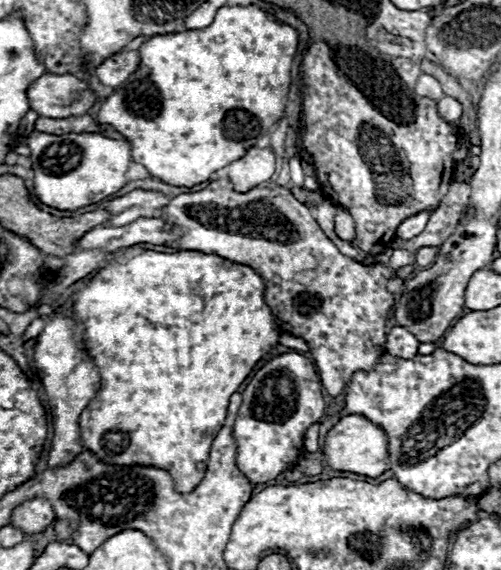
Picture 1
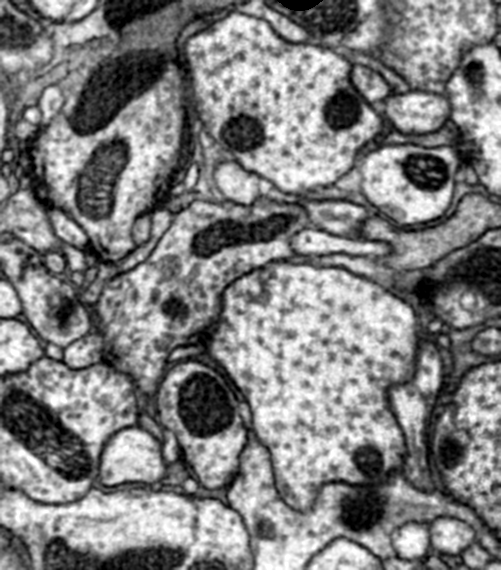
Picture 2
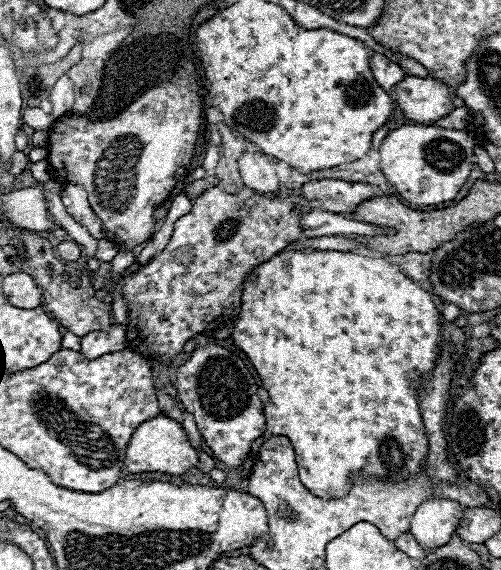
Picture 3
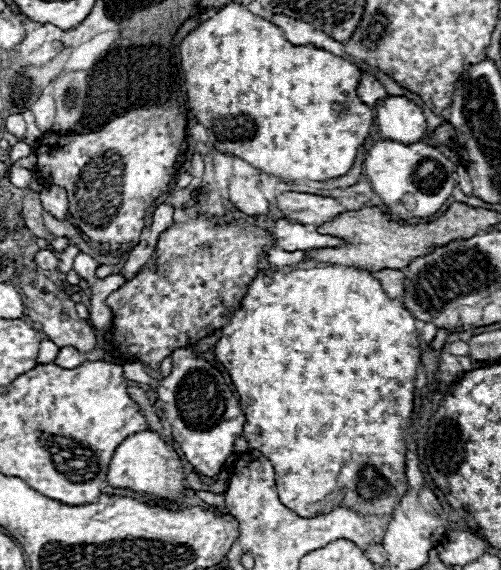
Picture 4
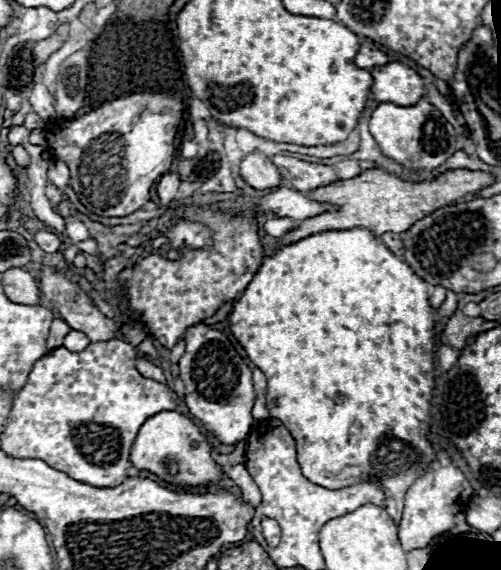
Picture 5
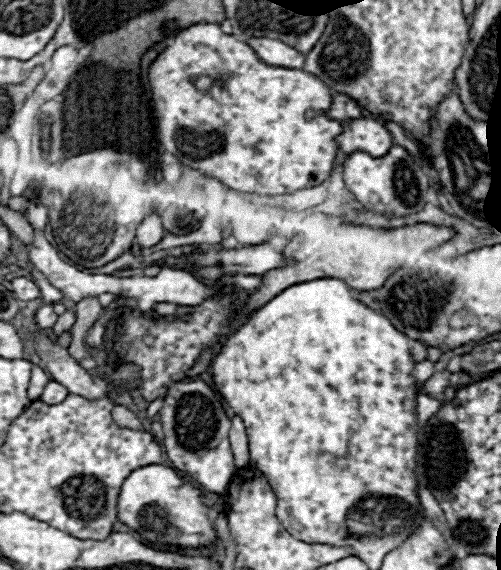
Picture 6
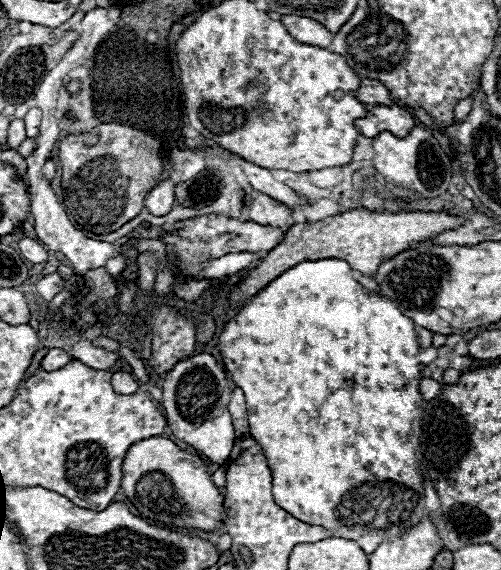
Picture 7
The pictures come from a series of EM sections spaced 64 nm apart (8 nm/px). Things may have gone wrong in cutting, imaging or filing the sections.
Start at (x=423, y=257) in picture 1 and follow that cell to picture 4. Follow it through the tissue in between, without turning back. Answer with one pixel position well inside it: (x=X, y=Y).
(x=46, y=260)

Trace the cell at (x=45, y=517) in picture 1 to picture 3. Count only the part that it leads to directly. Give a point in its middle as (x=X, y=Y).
(x=479, y=523)

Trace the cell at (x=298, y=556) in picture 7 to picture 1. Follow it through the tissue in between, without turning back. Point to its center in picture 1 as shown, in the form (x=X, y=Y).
(x=126, y=567)

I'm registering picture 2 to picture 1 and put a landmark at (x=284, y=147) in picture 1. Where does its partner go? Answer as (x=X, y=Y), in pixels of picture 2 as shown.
(x=201, y=157)

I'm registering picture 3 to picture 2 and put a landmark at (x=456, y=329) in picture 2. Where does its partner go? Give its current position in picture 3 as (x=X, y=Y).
(x=475, y=311)

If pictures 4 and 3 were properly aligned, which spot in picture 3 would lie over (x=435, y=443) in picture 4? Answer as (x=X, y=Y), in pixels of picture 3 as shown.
(x=456, y=425)

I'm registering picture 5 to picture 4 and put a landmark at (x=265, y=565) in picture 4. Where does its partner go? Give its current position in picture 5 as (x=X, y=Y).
(x=290, y=535)

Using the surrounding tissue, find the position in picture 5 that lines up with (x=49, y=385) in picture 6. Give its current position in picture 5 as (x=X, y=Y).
(x=68, y=333)

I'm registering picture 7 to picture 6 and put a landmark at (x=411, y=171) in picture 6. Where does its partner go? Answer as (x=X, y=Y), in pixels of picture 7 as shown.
(x=436, y=157)

